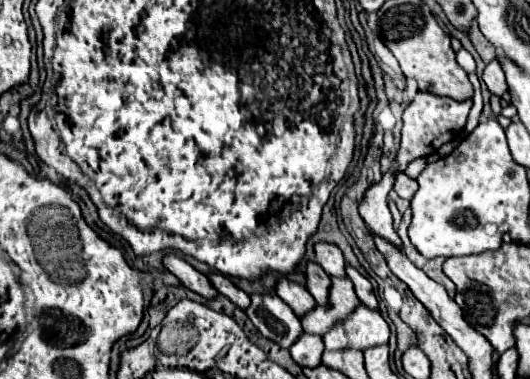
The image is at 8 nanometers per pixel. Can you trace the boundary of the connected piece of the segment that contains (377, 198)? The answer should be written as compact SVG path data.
M392 167L378 183L374 183L364 193L358 211L374 233L378 233L382 239L394 243L396 247L400 247L400 237L392 227L392 213L388 209L388 193L394 185L394 179L396 179L396 175L394 175L394 167Z

